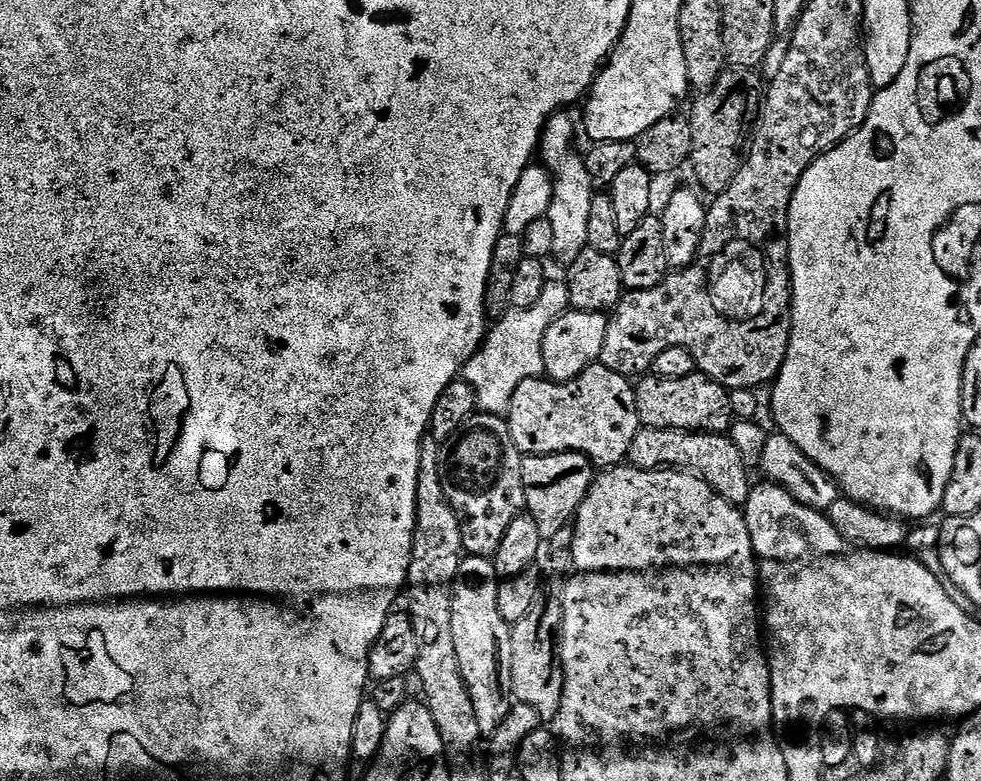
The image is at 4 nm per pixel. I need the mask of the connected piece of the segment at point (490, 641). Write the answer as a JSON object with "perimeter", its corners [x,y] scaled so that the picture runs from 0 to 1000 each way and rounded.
{"perimeter":[[[478,711],[481,722],[473,727],[473,743],[462,743],[459,812],[462,813],[463,835],[469,850],[470,871],[482,904],[482,914],[490,939],[499,940],[515,930],[522,875],[522,843],[524,839],[523,805],[512,791],[508,778],[508,736],[501,716],[489,722],[492,712]]]}

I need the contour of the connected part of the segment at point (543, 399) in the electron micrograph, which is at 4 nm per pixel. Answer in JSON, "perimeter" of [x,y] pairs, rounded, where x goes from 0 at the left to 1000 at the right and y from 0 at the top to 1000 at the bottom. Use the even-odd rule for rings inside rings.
{"perimeter":[[[604,464],[595,472],[589,481],[583,483],[581,487],[565,487],[562,484],[545,484],[533,487],[526,498],[523,499],[522,512],[519,516],[519,525],[516,531],[516,539],[519,548],[519,558],[522,562],[524,571],[528,577],[538,574],[535,585],[543,584],[560,584],[563,579],[592,579],[595,574],[599,574],[600,579],[608,579],[608,584],[612,584],[612,597],[627,597],[641,583],[643,567],[649,552],[654,547],[651,533],[647,522],[648,497],[645,488],[641,483],[635,481],[632,478],[627,478],[626,474],[619,472],[618,469],[611,464]]]}

